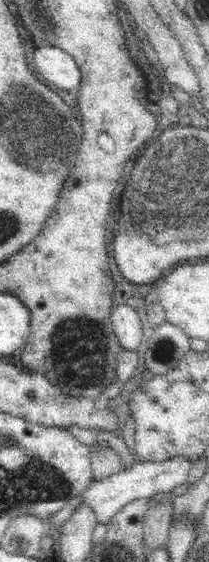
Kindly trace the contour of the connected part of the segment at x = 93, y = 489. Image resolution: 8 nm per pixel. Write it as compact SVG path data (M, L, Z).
M182 457L162 462L136 460L133 465L128 467L123 466L120 472L89 484L82 494L83 500L87 500L94 507L99 522L107 525L115 514L118 514L131 502L147 500L152 494L156 494L156 492L173 490L179 484L184 483L187 480L190 466L191 463L188 463Z

